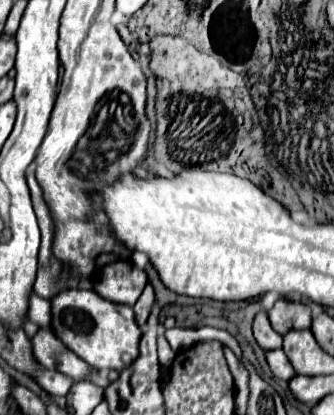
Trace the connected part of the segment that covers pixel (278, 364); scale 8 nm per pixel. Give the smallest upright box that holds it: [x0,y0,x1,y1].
[266,349,296,381]

